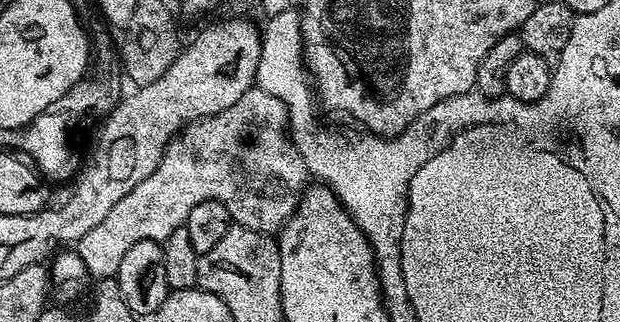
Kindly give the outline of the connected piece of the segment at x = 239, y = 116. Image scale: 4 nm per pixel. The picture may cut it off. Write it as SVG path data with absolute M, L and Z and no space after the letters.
M258 87L250 88L246 91L246 95L242 95L242 99L238 99L238 103L234 103L234 107L226 107L226 111L218 111L218 115L210 115L203 117L200 121L193 121L191 125L180 130L172 142L164 148L162 159L158 163L158 167L150 175L146 175L146 179L142 179L142 183L138 183L136 187L128 192L106 215L106 219L102 219L102 223L98 223L98 227L91 228L86 231L86 235L82 235L80 241L75 242L74 249L80 254L84 261L84 268L88 273L93 273L93 278L115 277L118 267L122 263L122 255L126 255L126 251L130 251L130 247L134 247L134 243L142 243L143 241L165 241L171 233L185 228L190 211L194 211L194 207L198 207L198 203L206 203L207 201L217 201L222 203L222 207L226 207L226 211L231 215L233 222L247 229L253 229L259 233L269 235L279 234L280 229L290 219L290 215L296 210L296 205L300 201L301 195L304 194L306 186L309 184L310 174L306 163L302 159L302 155L298 155L298 151L292 142L292 135L288 131L288 112L282 103L282 99L274 99L274 95L266 95L266 91L262 91Z

